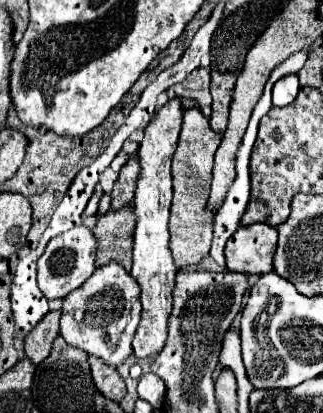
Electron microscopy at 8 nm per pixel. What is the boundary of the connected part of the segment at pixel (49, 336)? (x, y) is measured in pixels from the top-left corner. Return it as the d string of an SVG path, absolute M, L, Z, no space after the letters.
M49 312L25 338L25 354L33 364L43 362L53 346L53 340L59 336L59 312Z

